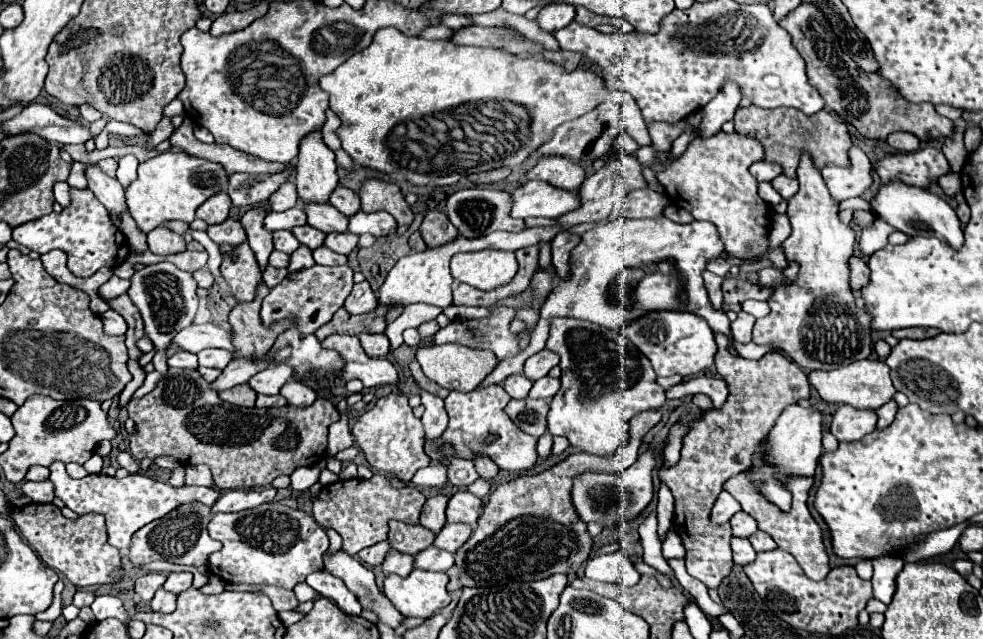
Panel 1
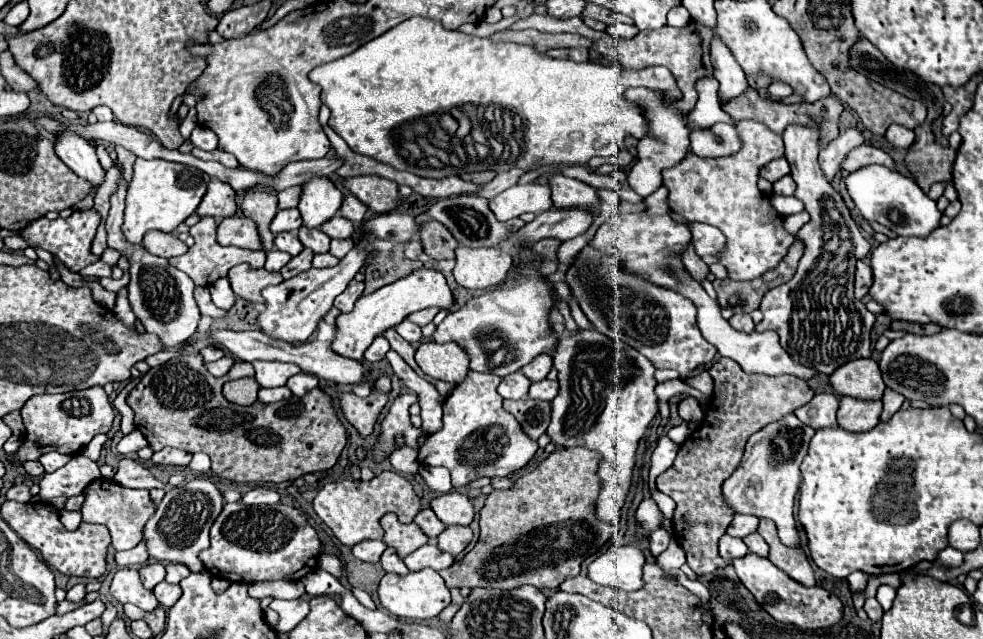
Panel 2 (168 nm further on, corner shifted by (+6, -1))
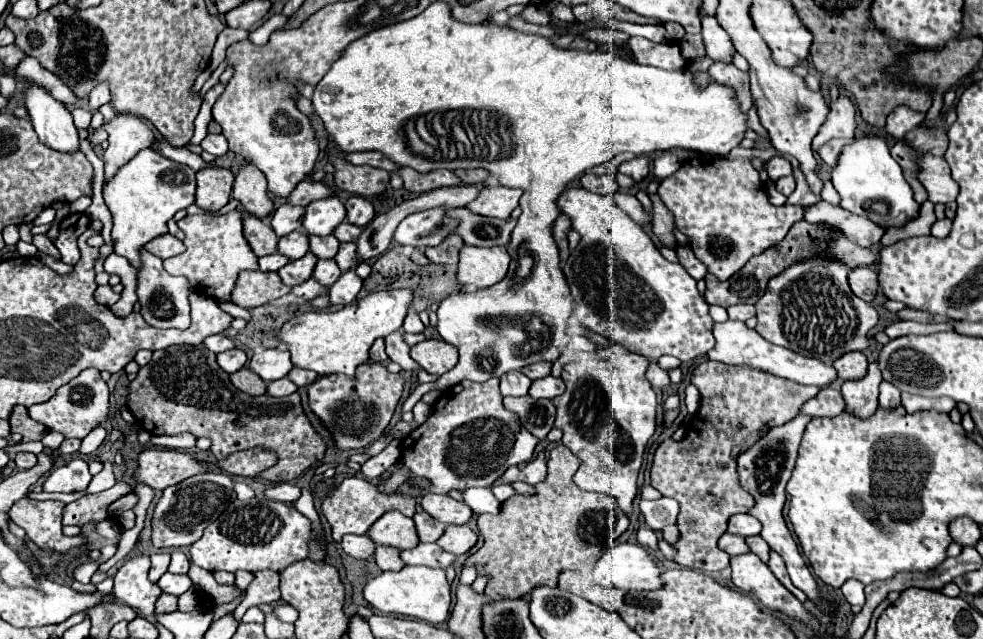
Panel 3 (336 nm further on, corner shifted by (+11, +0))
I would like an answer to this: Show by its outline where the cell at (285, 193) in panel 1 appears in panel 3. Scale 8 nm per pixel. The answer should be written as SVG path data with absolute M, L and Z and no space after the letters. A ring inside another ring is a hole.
M302 181L296 185L296 189L286 197L286 201L290 205L300 205L300 207L306 207L308 203L316 201L316 199L322 199L322 197L328 197L332 195L334 191L322 183L314 183L314 181Z

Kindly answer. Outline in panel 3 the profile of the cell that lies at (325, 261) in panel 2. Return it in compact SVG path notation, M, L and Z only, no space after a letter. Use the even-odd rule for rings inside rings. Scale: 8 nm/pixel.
M318 259L314 273L312 273L312 277L316 277L326 287L330 287L334 281L338 281L340 275L342 275L342 271L338 269L334 259Z

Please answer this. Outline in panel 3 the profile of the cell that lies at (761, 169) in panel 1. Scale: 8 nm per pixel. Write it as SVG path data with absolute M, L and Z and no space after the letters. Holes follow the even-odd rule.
M776 155L770 161L766 161L766 171L768 171L768 175L770 175L772 181L778 181L784 175L792 175L792 165L790 165L788 159Z

